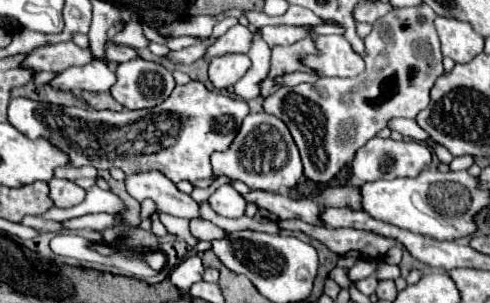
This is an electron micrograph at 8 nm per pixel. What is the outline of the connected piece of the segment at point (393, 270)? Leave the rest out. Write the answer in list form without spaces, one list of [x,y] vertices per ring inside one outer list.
[[[381,262],[379,264],[379,270],[377,270],[377,278],[379,280],[387,280],[387,278],[397,278],[399,276],[399,266],[395,264],[387,264],[387,262]]]

